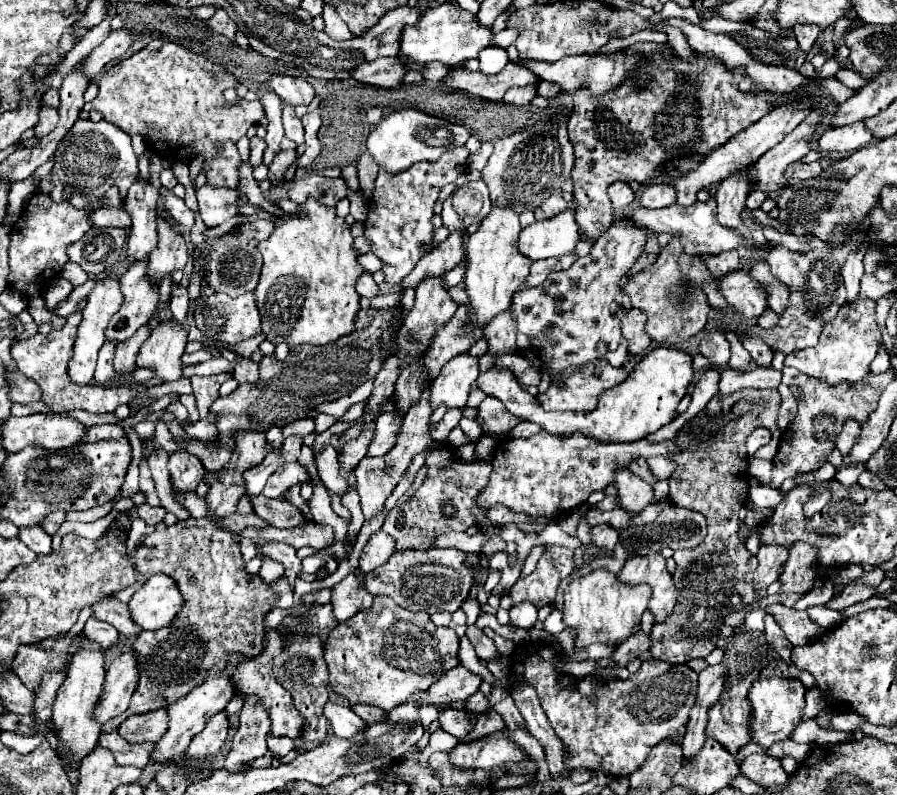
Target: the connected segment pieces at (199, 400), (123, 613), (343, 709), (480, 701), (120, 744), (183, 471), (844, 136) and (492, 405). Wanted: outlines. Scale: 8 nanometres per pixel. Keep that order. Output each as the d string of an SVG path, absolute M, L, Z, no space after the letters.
M218 374L218 376L192 376L192 388L194 388L194 396L196 396L196 406L200 412L200 420L206 418L206 414L210 412L212 402L220 396L218 388L222 382L230 380L230 374Z
M108 596L100 600L96 606L92 606L92 618L112 624L126 638L136 638L142 632L142 626L134 624L128 604L122 604Z
M326 702L322 714L336 736L354 736L354 732L360 732L366 726L366 722L358 718L348 706L340 706L336 702Z
M476 692L474 696L470 696L468 700L466 700L466 710L468 712L472 712L472 714L482 714L482 712L486 712L490 708L490 704L488 704L488 698L482 694L482 692Z
M118 732L102 734L100 736L100 746L110 748L114 752L118 764L134 764L134 766L140 766L140 768L144 768L150 762L150 754L154 750L152 742L130 744Z
M188 452L172 454L168 460L168 470L174 488L182 492L194 492L206 474L200 460Z
M858 122L858 124L846 124L846 126L826 130L820 136L818 146L820 150L828 150L828 152L852 154L858 148L864 148L866 144L870 144L870 140L872 140L870 130L864 126L864 122Z
M486 396L484 402L478 406L478 424L484 424L484 428L488 428L490 432L510 432L520 422L522 420L518 416L514 418L510 412L506 412L504 404L500 400L494 400L492 396Z

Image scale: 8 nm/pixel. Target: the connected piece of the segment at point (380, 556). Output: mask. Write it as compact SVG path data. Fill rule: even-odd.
M378 530L376 534L370 536L366 546L362 548L358 570L368 574L374 568L378 568L380 564L384 564L392 554L394 554L394 540L390 540L390 536L386 536L386 532Z

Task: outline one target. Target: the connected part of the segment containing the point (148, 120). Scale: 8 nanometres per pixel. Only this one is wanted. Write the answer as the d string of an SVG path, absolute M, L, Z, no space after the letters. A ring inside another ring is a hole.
M160 38L130 58L106 68L98 80L98 96L92 106L104 114L104 120L112 120L124 132L140 134L152 154L170 162L190 162L196 154L204 154L208 184L236 188L242 164L236 142L250 126L264 118L258 100L236 104L224 100L222 92L236 86L236 78L222 66L176 42ZM218 146L222 146L220 152L216 150Z

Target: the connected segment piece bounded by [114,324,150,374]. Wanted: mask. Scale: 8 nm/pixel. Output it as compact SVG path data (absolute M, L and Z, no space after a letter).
M146 324L146 326L142 326L142 328L138 328L132 338L128 338L128 340L124 340L124 342L120 342L120 344L116 346L114 368L116 368L120 374L134 370L134 366L136 366L136 354L138 354L138 350L140 350L142 342L144 342L148 336L150 336L150 326Z

